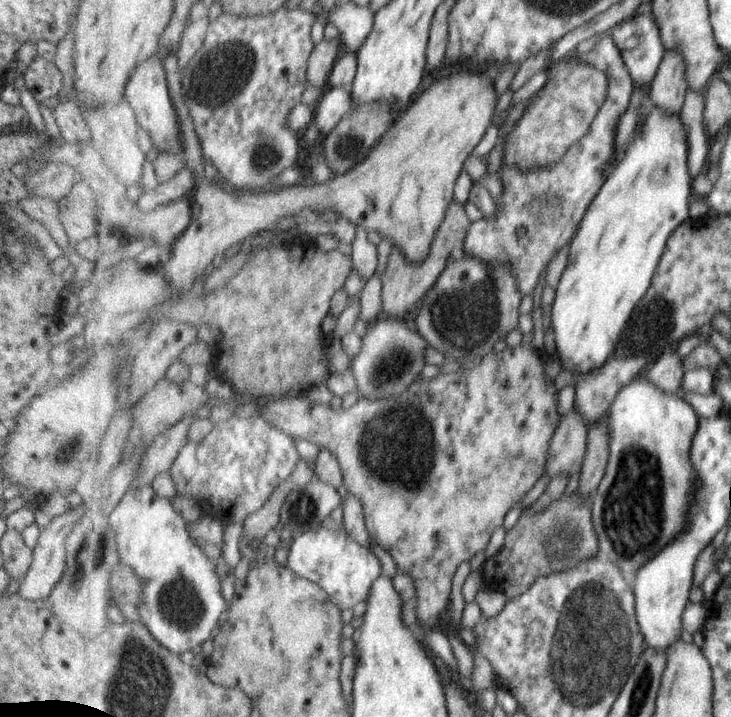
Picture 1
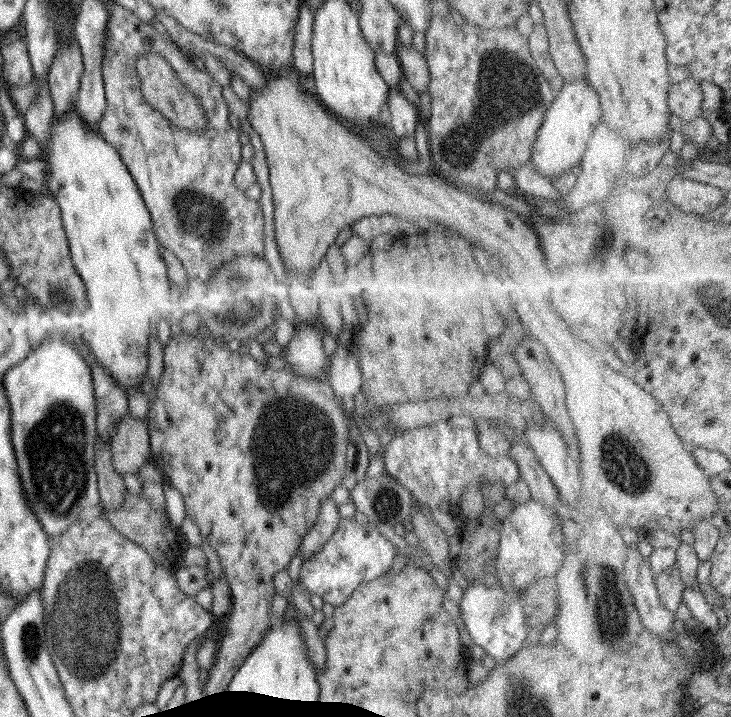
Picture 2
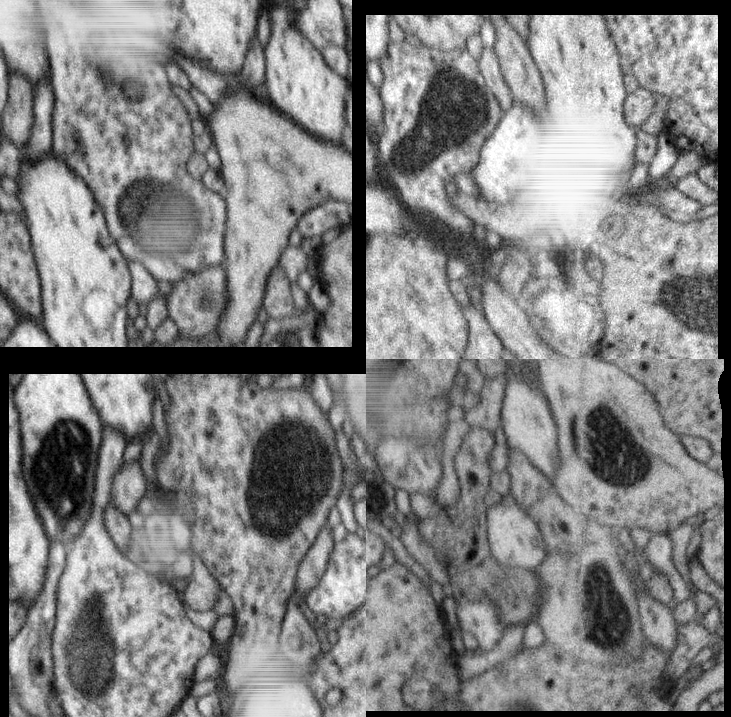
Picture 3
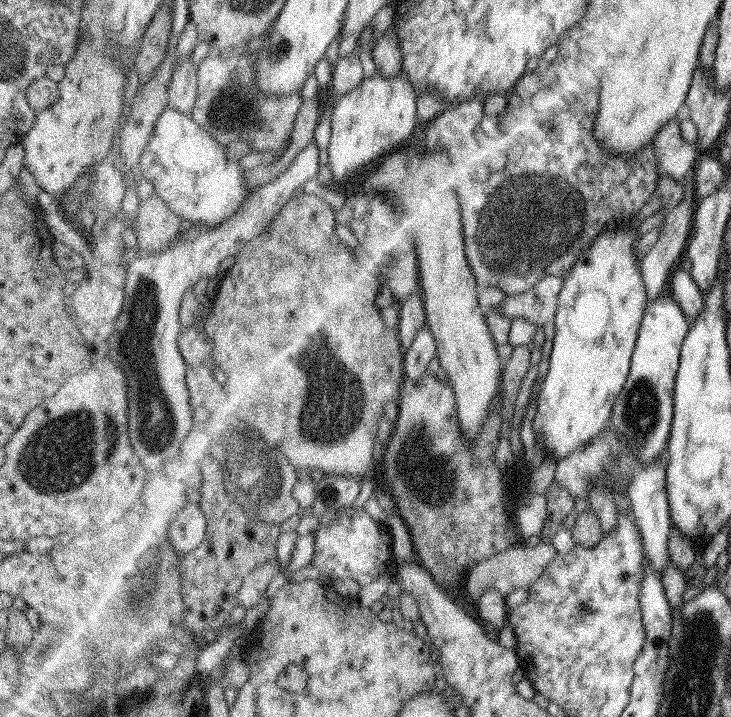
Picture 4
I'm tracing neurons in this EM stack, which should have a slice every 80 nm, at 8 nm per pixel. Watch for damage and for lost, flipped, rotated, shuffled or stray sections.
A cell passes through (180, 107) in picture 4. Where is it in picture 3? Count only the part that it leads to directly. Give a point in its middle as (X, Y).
(488, 68)

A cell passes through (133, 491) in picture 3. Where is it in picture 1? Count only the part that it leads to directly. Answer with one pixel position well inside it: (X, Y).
(569, 448)

